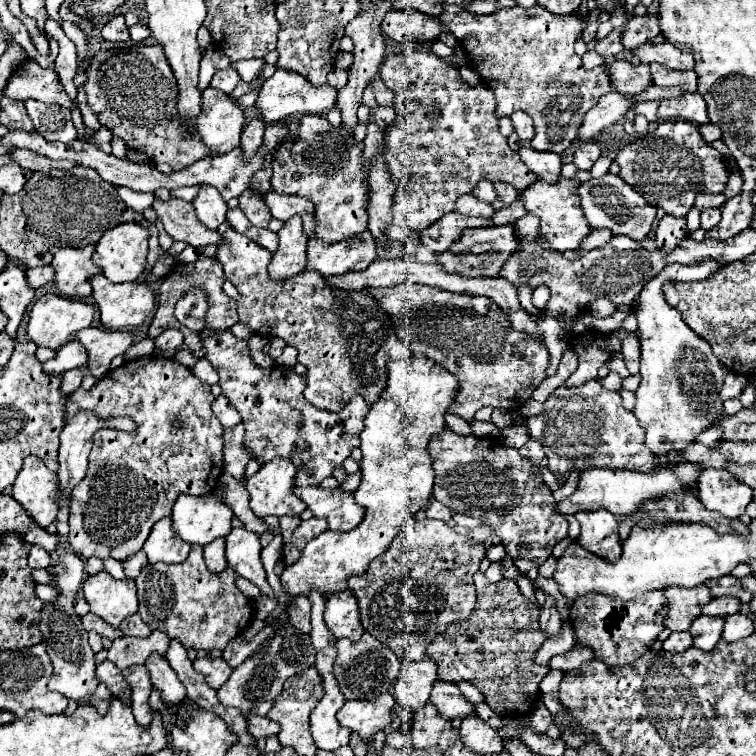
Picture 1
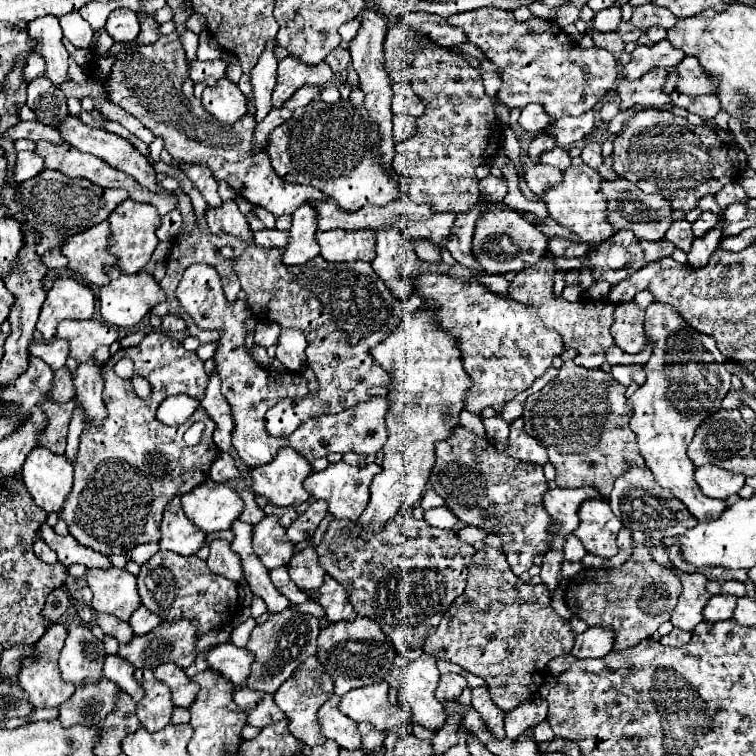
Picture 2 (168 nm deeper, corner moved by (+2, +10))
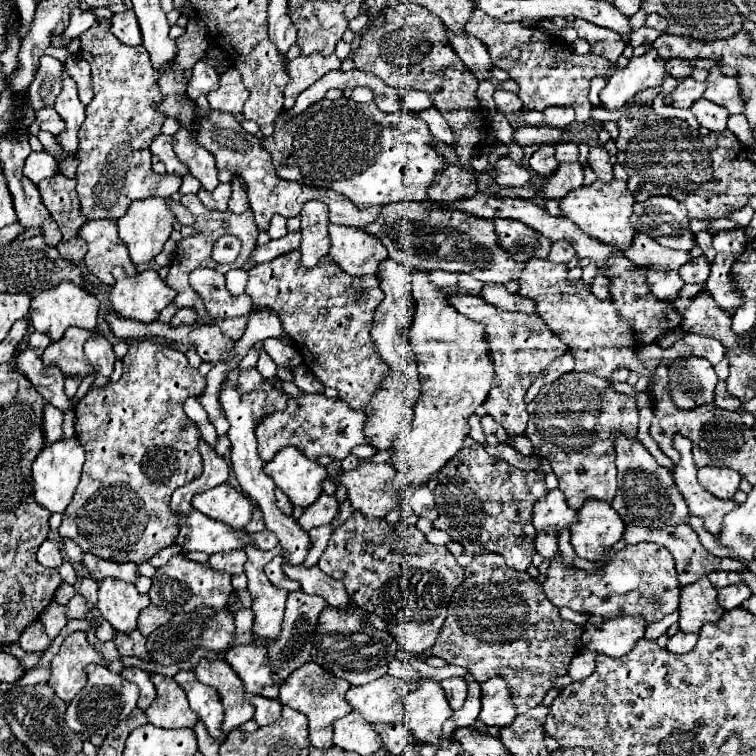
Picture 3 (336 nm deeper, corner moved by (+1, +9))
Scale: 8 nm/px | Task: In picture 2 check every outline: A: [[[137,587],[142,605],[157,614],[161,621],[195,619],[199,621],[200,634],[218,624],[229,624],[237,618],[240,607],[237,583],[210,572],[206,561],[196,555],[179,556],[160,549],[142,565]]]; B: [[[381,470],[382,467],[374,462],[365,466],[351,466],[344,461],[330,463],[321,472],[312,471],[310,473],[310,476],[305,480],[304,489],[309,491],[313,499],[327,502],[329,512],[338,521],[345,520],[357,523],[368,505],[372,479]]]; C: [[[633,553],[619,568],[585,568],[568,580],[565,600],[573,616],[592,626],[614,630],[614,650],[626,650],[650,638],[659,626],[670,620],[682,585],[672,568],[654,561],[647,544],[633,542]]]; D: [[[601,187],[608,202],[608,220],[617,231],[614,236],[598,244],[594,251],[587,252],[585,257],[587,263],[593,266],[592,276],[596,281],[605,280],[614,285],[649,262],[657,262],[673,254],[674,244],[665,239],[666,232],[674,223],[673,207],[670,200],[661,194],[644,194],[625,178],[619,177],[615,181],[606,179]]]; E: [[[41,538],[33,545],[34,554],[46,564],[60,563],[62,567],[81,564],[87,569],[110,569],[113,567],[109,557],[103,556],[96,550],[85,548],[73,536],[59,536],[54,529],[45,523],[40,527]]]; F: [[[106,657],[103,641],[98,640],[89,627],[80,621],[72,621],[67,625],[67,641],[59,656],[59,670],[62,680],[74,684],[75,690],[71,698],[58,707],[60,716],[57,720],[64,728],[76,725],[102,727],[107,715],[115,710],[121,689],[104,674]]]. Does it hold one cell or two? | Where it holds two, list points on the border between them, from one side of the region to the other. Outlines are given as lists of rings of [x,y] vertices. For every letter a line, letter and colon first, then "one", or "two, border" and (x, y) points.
A: one
B: one
C: one
D: two, border (617, 231), (624, 228), (629, 229), (638, 238), (649, 240), (664, 239)
E: two, border (42, 537), (56, 555), (58, 562)
F: one

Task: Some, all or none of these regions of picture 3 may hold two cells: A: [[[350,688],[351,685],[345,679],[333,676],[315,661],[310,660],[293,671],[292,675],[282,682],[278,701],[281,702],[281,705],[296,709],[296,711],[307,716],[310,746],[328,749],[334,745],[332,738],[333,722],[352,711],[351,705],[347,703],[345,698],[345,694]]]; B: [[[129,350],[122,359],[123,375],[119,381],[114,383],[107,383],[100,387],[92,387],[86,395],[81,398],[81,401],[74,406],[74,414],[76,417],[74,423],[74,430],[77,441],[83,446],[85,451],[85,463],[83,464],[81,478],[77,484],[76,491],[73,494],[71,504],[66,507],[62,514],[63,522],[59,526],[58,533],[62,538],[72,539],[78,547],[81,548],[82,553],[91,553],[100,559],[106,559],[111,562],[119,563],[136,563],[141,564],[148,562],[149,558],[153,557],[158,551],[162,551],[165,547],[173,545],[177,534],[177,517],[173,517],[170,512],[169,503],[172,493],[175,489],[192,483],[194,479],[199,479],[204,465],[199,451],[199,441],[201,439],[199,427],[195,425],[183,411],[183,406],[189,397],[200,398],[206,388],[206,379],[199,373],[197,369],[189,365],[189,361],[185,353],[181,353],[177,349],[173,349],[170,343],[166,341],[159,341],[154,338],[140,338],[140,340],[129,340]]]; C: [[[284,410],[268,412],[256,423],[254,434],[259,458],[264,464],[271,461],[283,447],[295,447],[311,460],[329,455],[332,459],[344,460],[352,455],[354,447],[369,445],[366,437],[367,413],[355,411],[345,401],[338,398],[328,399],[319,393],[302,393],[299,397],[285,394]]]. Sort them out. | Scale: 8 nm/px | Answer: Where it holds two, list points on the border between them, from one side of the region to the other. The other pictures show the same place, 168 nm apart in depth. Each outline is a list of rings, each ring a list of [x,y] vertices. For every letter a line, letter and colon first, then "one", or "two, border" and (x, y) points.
A: one
B: one
C: one

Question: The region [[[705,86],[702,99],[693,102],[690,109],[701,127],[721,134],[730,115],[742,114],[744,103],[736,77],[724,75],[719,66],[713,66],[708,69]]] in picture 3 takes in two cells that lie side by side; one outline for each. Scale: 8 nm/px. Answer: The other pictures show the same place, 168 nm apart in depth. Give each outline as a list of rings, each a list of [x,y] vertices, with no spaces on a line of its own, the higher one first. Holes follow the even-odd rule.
[[[719,66],[708,69],[708,77],[705,81],[705,92],[702,98],[717,103],[730,115],[742,114],[743,99],[740,96],[736,77],[724,75]]]
[[[699,99],[691,104],[691,111],[701,127],[706,127],[710,132],[722,133],[727,129],[727,120],[730,116],[728,110],[712,103],[707,99]]]

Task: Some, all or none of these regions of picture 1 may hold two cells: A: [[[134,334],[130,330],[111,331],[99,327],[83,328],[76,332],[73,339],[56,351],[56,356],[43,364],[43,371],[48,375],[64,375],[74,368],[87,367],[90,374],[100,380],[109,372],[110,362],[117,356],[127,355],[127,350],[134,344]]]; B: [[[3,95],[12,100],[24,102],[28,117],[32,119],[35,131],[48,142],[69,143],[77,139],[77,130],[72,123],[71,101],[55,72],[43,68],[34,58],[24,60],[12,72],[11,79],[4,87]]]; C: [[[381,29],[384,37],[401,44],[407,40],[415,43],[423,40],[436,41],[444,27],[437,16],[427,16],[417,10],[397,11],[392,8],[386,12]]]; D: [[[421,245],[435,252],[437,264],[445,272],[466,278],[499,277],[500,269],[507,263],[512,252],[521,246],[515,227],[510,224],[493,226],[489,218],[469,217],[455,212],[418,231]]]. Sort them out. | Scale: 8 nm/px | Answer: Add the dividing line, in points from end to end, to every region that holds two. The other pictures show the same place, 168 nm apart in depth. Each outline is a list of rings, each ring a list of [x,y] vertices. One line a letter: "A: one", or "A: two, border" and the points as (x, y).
A: two, border (74, 337), (87, 352), (87, 366)
B: two, border (23, 101), (33, 98), (46, 103), (53, 102), (68, 108)
C: one
D: two, border (490, 225), (466, 227), (448, 248), (435, 253)

